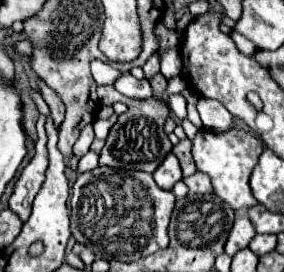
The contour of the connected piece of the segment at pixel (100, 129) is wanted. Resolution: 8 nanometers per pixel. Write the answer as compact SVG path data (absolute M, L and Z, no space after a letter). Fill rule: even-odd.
M112 116L112 118L108 118L108 120L98 120L98 122L94 122L94 134L96 134L96 138L98 140L104 140L106 136L108 136L108 130L110 130L110 126L116 122L116 116Z

